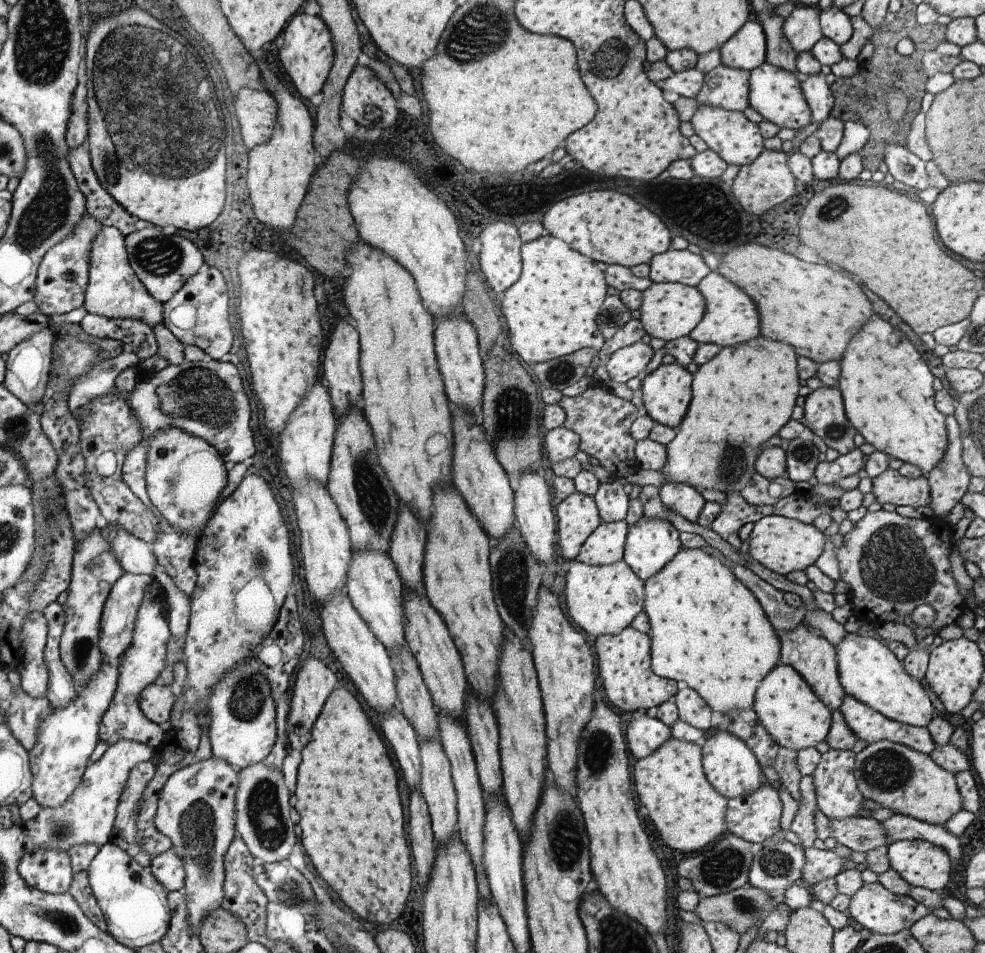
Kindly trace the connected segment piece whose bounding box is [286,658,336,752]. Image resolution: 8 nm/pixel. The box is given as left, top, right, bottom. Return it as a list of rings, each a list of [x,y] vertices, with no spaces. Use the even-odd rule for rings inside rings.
[[[308,658],[300,666],[300,670],[296,672],[294,680],[296,682],[294,682],[294,692],[292,692],[292,700],[290,700],[290,714],[288,714],[286,734],[291,748],[302,752],[310,742],[310,732],[314,730],[312,726],[315,726],[327,700],[336,688],[336,676],[324,666],[324,662],[320,662],[316,658]]]

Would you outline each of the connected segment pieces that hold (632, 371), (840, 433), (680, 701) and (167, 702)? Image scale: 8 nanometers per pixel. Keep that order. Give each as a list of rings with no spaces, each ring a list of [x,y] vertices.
[[[641,341],[620,348],[606,364],[610,378],[613,382],[627,384],[628,380],[646,370],[654,352],[648,344]]]
[[[823,386],[807,396],[804,404],[804,420],[806,420],[807,428],[819,436],[826,443],[828,449],[834,449],[840,455],[846,455],[856,448],[854,437],[857,431],[848,421],[839,389]]]
[[[679,685],[677,694],[673,697],[676,704],[679,720],[702,731],[710,730],[712,710],[704,700],[685,685]]]
[[[155,682],[142,693],[142,710],[155,724],[165,726],[172,714],[176,700],[172,690],[171,686]]]

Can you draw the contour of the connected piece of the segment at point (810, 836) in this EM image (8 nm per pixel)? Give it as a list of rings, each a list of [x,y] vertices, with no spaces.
[[[812,775],[801,778],[800,794],[802,800],[800,800],[794,821],[790,824],[790,829],[798,835],[804,848],[808,849],[814,847],[814,841],[817,839],[814,826],[814,811],[817,809],[817,801]]]

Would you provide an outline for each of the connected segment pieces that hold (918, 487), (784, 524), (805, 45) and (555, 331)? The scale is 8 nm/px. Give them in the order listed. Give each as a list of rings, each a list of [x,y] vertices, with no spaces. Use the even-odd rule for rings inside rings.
[[[888,469],[872,479],[872,493],[881,505],[891,503],[896,507],[911,506],[914,509],[929,506],[930,492],[926,476],[910,479],[901,476],[898,470]]]
[[[769,515],[754,524],[750,534],[749,555],[760,564],[779,575],[806,571],[820,558],[825,547],[825,536],[813,525],[781,515]]]
[[[798,5],[792,14],[784,19],[782,34],[796,53],[812,51],[816,42],[823,38],[819,14],[818,7]]]
[[[540,236],[521,249],[522,274],[500,297],[510,344],[523,364],[537,364],[574,354],[582,348],[600,351],[605,339],[597,319],[607,298],[605,272],[596,262],[554,236]]]

